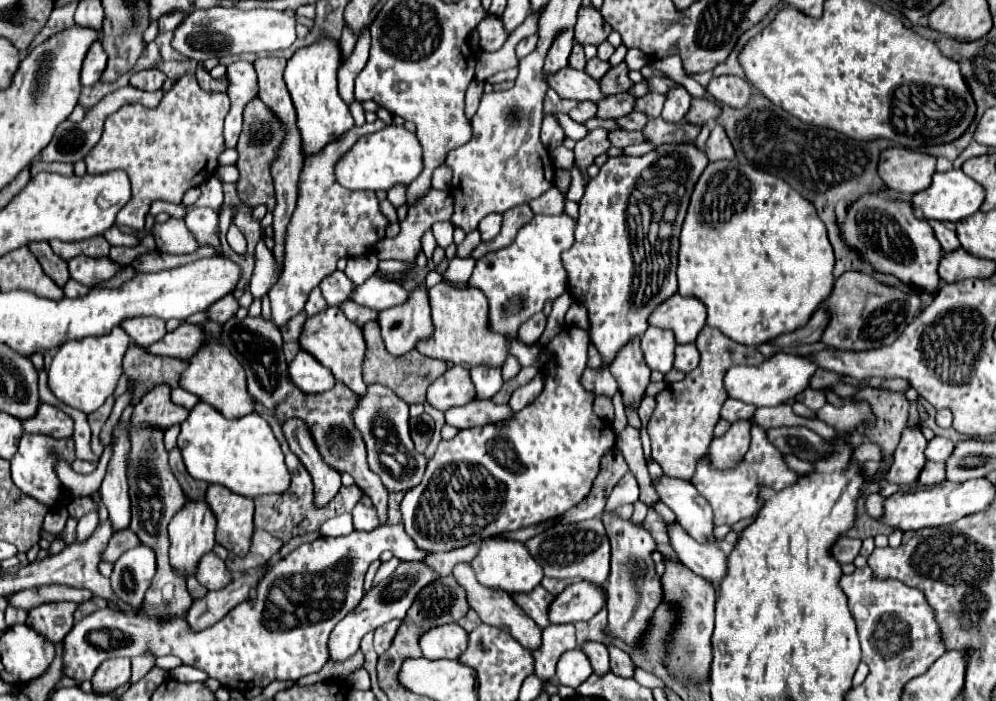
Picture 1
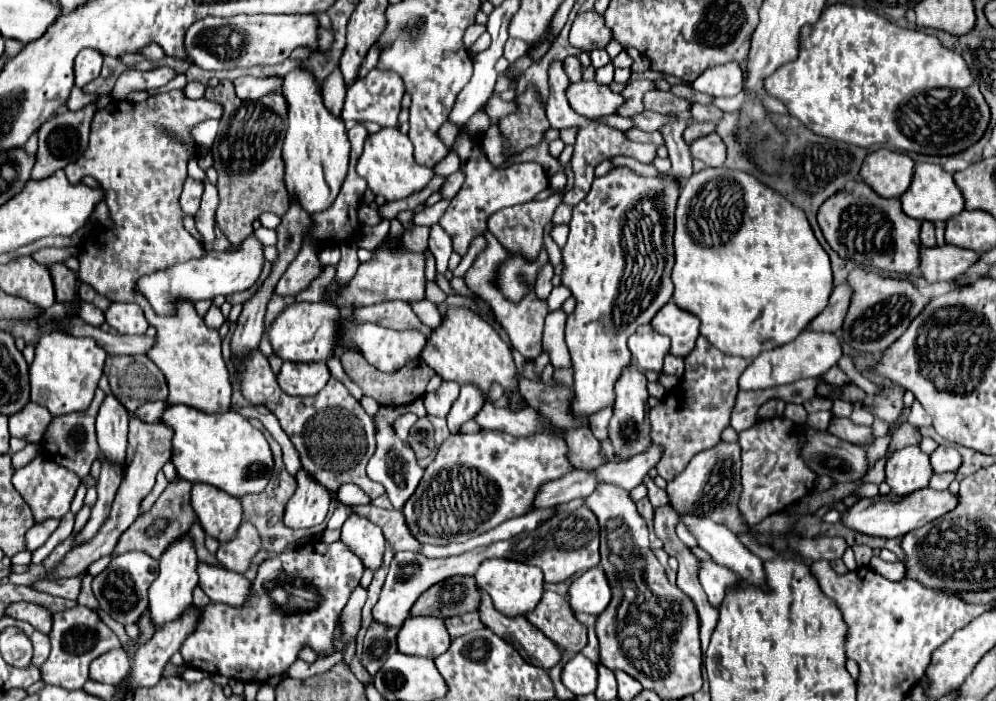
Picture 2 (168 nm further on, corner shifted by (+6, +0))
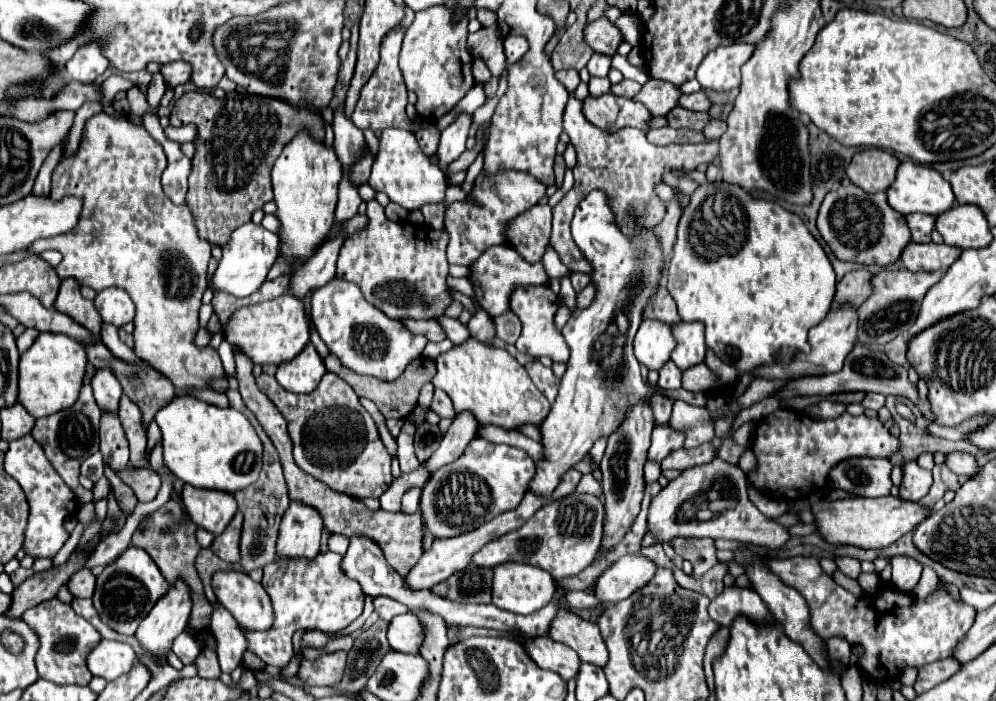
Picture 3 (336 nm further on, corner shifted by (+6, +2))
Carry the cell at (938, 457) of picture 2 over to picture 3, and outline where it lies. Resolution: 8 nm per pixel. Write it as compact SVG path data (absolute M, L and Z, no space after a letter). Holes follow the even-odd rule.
M949 452L945 454L945 466L953 470L955 474L965 474L965 476L975 476L979 472L975 458L965 452Z

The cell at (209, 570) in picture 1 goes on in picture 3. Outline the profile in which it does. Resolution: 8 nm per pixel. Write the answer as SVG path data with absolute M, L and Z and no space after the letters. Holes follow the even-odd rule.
M215 572L211 586L217 600L231 612L241 628L265 630L273 622L269 594L245 572Z

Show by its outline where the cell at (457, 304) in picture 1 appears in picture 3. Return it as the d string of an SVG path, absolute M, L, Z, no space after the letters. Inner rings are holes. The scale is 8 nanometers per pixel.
M469 338L437 356L435 364L437 374L433 378L433 386L447 392L457 412L471 410L479 424L495 424L505 430L513 430L527 422L539 424L549 414L549 400L535 388L525 368L503 348Z

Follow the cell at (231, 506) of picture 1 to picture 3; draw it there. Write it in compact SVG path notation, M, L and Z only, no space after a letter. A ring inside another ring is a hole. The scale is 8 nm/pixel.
M185 484L181 490L181 498L191 520L215 536L219 536L229 526L233 514L237 512L237 502L229 492L203 490Z

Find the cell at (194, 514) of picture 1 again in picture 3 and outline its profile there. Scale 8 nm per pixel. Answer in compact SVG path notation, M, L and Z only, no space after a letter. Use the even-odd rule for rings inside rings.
M177 578L139 624L135 636L141 646L163 656L171 648L173 638L185 630L191 606L189 586L183 578Z

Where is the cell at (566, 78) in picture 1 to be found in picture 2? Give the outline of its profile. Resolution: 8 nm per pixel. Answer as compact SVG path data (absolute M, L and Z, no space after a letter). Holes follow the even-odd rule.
M577 82L567 88L567 98L573 110L585 118L599 120L603 116L617 114L619 106L623 106L623 96L611 92L609 86L601 86L597 82Z

